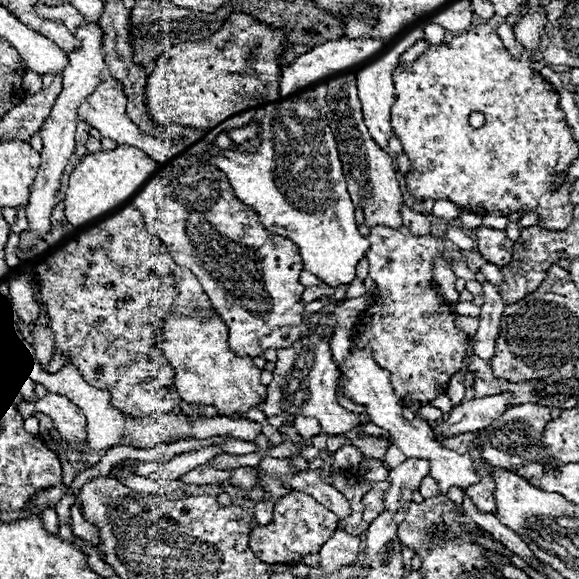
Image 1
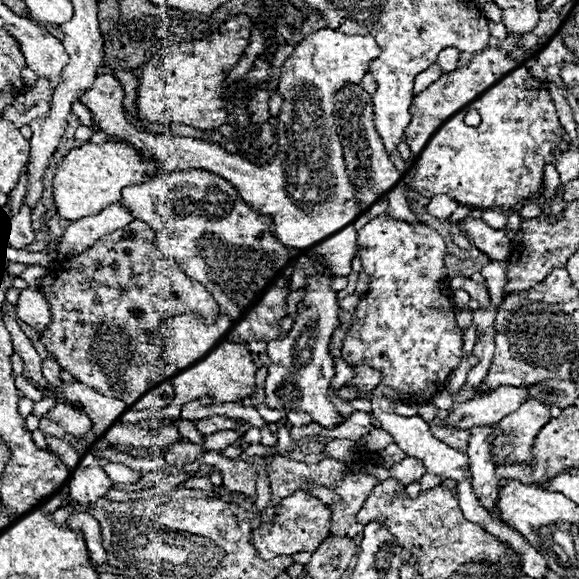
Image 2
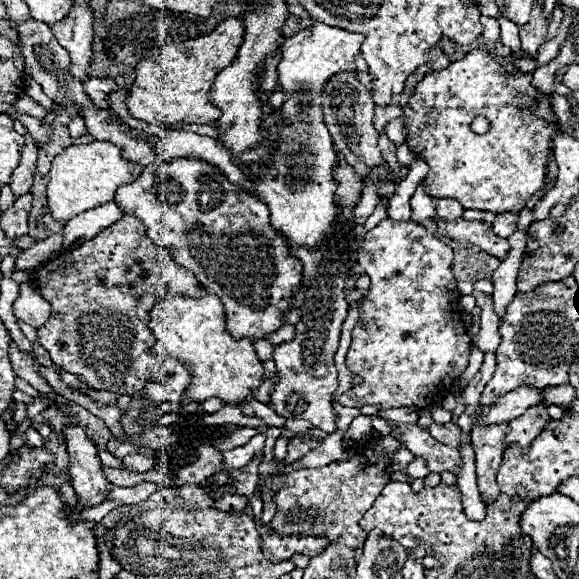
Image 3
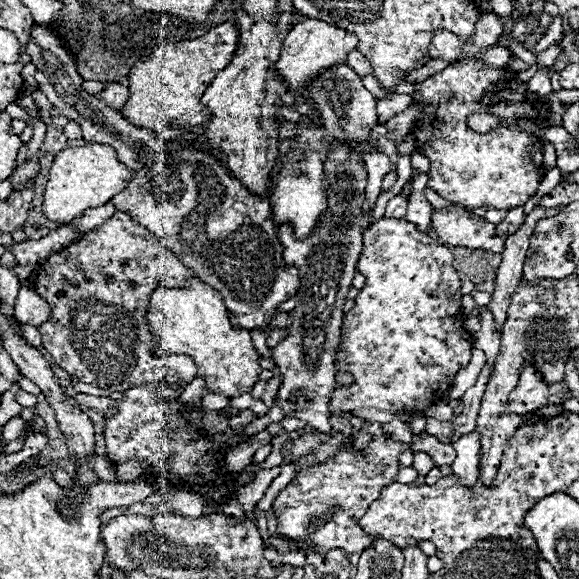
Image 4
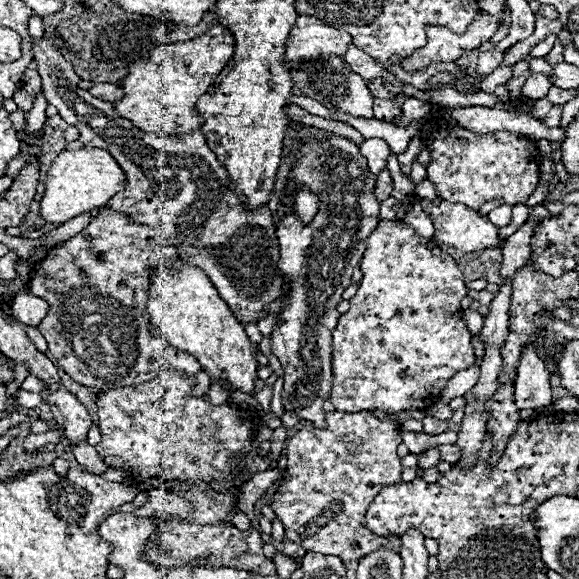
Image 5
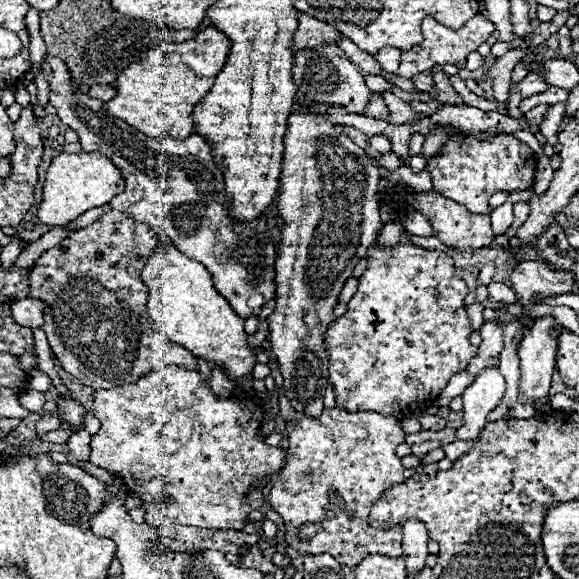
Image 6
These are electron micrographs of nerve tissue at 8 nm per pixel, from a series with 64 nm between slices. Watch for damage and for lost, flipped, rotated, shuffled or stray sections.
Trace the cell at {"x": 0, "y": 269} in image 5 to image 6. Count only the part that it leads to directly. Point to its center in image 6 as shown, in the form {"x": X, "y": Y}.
{"x": 8, "y": 258}

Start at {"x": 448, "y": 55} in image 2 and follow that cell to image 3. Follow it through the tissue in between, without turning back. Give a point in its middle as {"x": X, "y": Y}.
{"x": 438, "y": 58}

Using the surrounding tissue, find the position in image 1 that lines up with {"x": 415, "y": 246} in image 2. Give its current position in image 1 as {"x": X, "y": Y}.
{"x": 418, "y": 247}

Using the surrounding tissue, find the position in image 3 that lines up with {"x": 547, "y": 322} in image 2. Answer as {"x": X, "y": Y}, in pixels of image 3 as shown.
{"x": 551, "y": 327}

